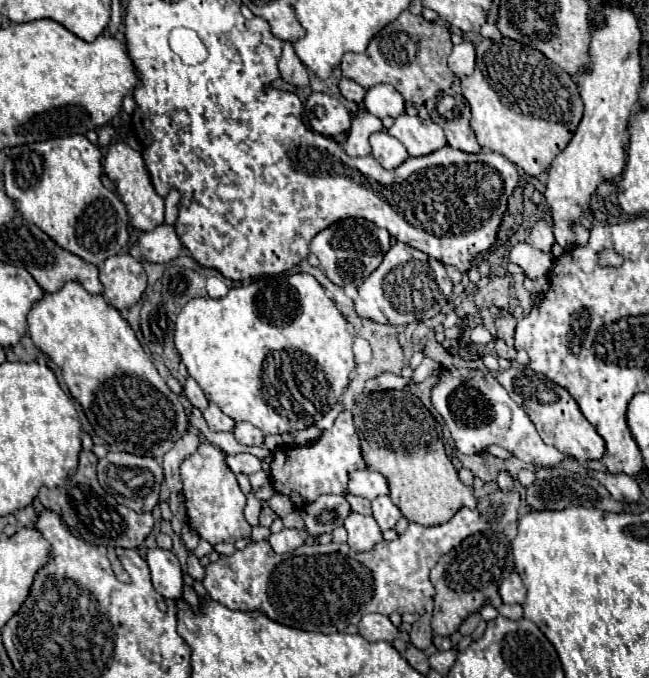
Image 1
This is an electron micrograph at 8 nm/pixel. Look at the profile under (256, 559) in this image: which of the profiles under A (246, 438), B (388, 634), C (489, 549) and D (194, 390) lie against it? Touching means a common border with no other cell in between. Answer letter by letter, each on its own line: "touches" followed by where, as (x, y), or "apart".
A: apart
B: touches (372, 612)
C: touches (448, 552)
D: apart

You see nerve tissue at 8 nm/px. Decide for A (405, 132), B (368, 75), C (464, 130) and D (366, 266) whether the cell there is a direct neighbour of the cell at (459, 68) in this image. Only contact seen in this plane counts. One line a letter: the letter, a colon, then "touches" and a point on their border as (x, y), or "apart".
A: apart
B: touches (448, 65)
C: apart
D: apart

